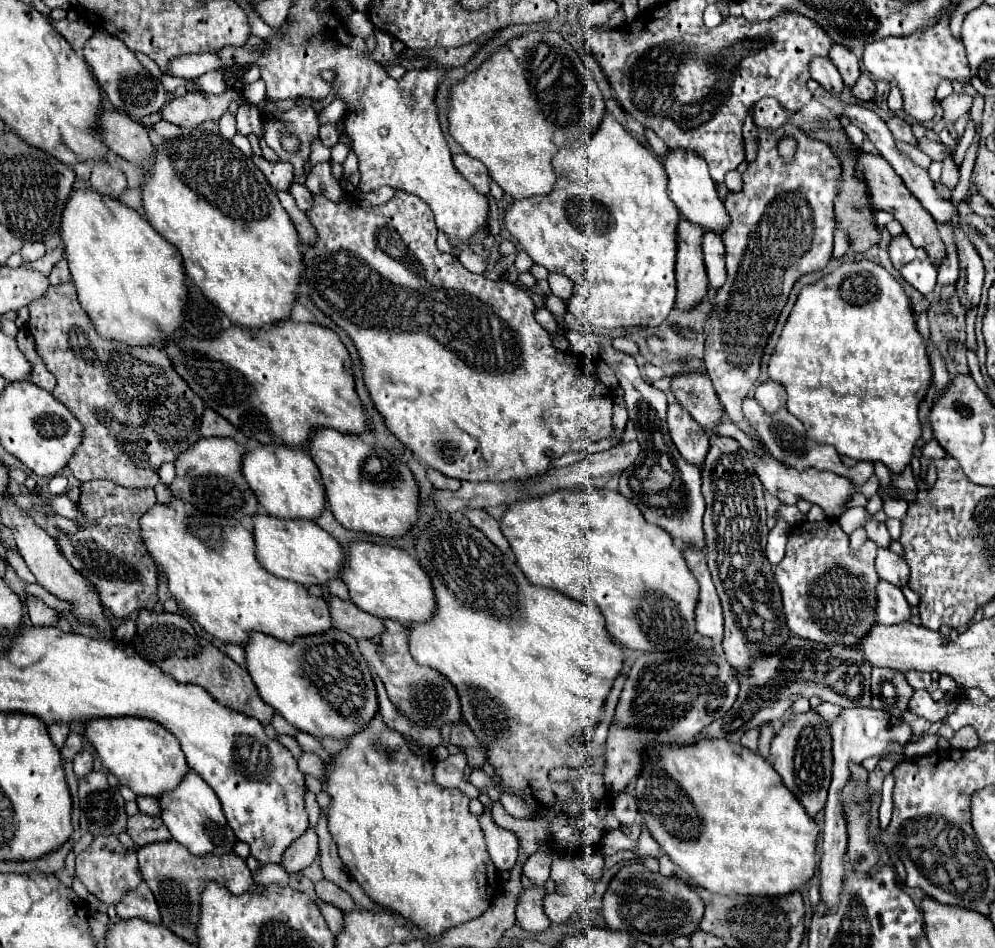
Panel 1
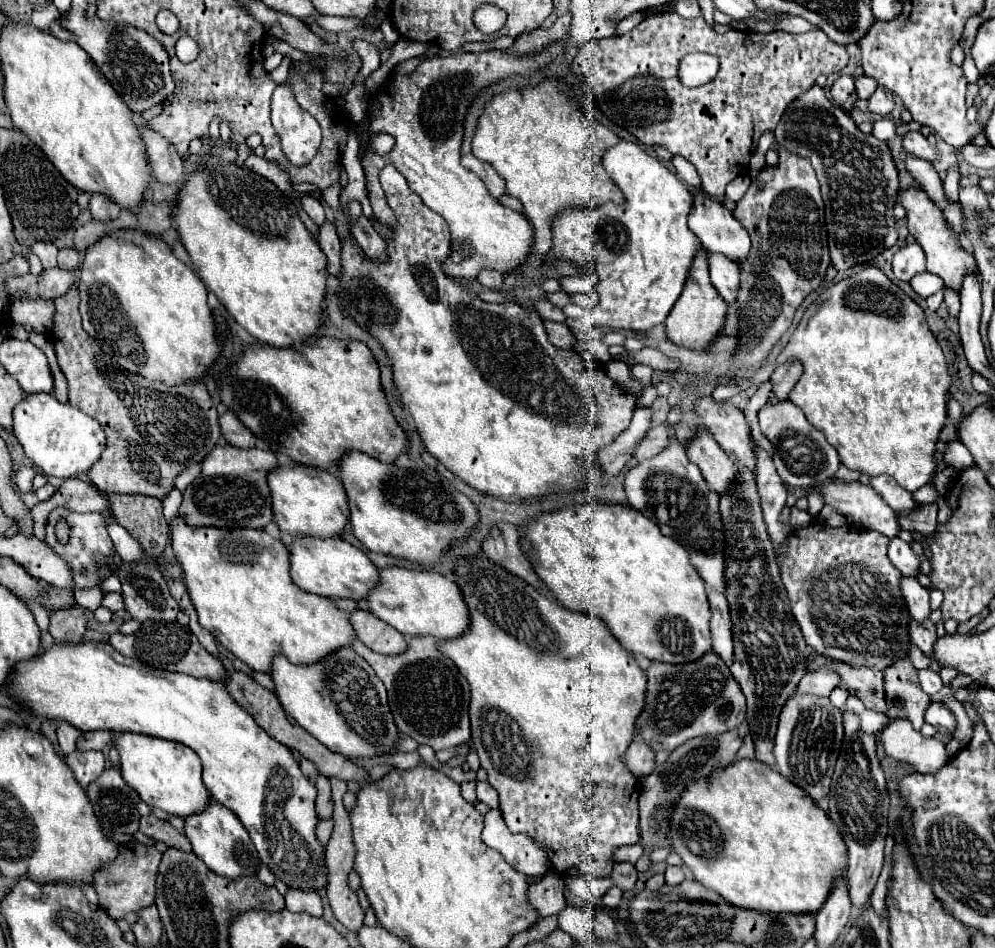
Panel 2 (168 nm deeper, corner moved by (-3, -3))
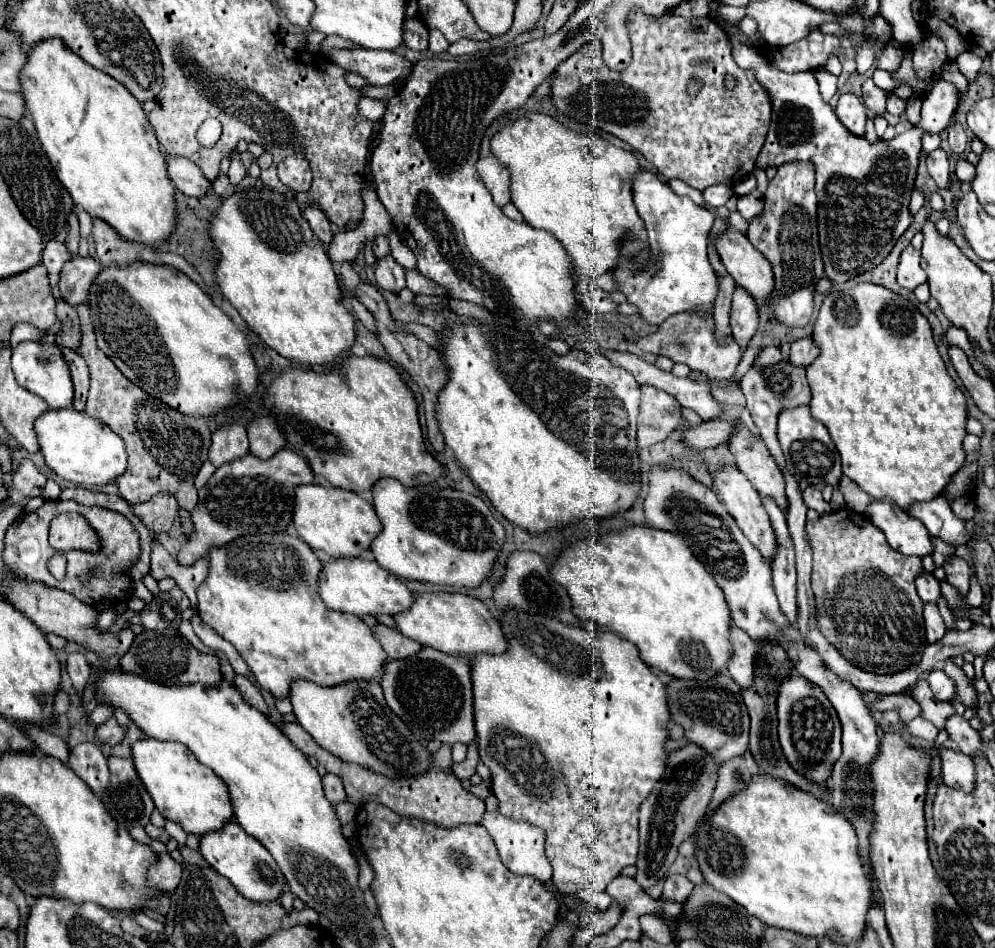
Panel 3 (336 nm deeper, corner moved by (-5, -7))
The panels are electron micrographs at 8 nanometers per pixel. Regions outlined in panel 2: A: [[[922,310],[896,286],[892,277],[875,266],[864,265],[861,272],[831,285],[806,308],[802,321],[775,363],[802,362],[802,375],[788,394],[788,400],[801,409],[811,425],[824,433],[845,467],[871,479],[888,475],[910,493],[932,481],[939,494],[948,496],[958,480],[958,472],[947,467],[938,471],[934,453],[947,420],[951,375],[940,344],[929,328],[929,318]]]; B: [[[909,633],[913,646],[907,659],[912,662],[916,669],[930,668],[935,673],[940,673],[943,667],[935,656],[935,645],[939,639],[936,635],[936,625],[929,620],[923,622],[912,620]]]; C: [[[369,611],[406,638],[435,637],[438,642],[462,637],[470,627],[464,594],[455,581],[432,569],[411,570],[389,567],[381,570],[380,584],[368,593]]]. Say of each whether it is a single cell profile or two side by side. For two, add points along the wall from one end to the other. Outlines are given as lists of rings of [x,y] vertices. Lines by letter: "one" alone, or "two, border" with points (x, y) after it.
A: one
B: two, border (913, 646), (929, 658), (929, 667)
C: one

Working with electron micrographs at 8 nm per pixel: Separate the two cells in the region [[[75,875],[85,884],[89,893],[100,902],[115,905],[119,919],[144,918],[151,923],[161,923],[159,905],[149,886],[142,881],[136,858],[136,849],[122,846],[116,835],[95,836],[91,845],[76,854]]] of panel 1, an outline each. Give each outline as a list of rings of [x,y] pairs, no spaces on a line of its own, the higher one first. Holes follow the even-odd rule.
[[[116,835],[105,837],[95,836],[91,845],[76,854],[75,875],[85,884],[89,893],[100,902],[114,905],[128,890],[133,890],[141,883],[142,876],[136,858],[136,849],[122,846]]]
[[[141,881],[133,890],[128,890],[114,905],[119,919],[138,917],[154,924],[161,923],[161,914],[155,895],[144,881]]]

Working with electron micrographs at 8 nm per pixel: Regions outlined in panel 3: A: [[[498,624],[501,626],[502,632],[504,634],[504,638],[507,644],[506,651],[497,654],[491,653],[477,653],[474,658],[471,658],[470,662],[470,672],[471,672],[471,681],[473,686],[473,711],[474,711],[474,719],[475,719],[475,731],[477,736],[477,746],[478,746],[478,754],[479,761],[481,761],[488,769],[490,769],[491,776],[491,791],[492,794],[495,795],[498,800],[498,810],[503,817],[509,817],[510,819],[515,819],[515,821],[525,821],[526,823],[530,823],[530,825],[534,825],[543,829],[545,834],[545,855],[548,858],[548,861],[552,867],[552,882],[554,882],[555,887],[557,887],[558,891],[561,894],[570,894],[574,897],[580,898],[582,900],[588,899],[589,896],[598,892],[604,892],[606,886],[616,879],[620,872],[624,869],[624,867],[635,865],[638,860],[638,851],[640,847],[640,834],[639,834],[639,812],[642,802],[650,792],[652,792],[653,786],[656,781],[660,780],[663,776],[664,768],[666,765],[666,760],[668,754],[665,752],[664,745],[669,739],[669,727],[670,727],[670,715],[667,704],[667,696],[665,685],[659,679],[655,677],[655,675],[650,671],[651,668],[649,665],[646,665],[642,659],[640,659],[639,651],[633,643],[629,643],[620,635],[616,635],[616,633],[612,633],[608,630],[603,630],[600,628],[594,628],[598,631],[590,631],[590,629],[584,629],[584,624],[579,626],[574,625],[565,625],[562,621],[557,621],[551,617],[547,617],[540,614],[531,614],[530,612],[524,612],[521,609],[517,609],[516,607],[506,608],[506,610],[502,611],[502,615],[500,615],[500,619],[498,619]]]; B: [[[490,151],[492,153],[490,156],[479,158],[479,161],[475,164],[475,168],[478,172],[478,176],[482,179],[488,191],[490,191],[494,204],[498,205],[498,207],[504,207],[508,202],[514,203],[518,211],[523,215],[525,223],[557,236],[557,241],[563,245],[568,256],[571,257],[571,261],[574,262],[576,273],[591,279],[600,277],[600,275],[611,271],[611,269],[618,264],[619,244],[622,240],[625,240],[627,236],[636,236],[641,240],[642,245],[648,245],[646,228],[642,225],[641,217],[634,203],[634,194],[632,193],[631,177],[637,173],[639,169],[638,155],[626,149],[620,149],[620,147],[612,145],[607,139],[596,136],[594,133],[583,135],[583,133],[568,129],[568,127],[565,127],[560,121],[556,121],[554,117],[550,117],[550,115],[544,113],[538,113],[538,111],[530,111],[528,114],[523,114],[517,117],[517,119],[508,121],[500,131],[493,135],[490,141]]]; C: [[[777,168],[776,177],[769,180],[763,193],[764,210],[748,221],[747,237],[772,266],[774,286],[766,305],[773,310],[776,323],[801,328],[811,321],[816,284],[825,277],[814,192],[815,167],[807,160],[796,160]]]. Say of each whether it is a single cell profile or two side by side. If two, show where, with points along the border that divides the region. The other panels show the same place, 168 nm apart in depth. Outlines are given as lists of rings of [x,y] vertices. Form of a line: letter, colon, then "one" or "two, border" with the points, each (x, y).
A: one
B: two, border (491, 155), (509, 172), (511, 201)
C: one

